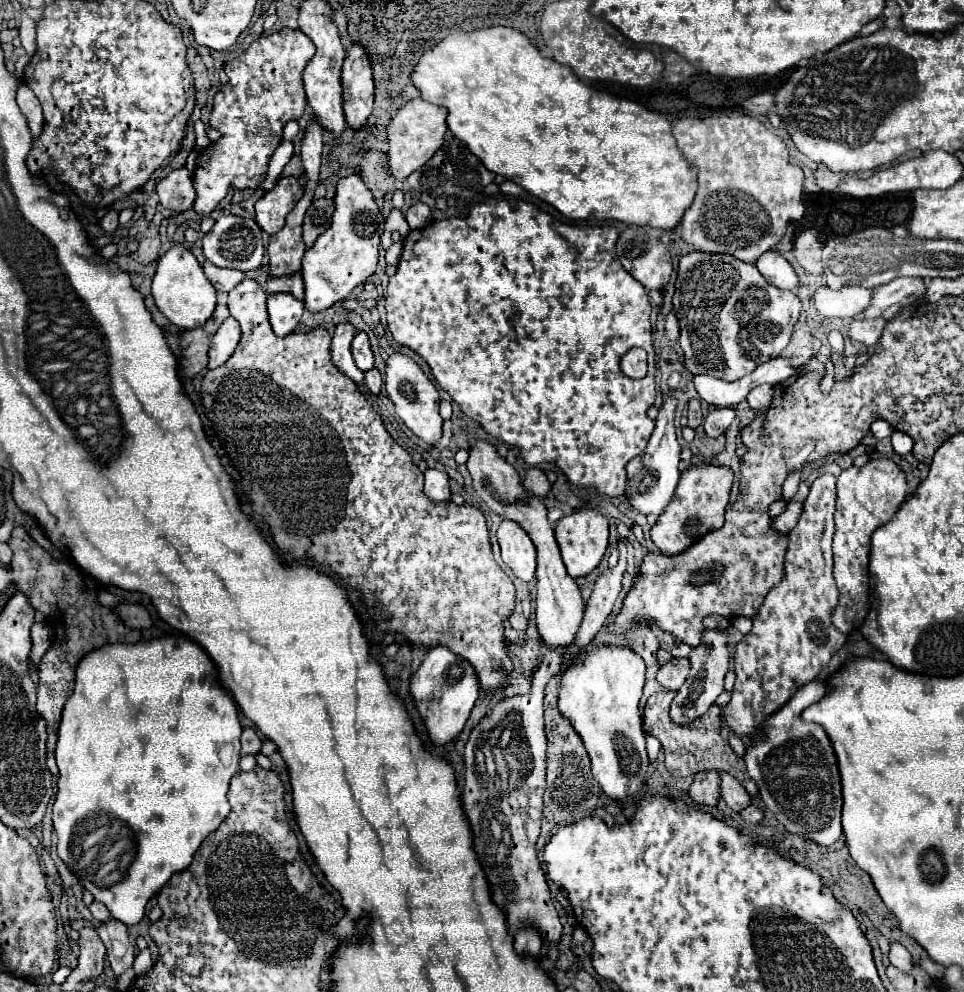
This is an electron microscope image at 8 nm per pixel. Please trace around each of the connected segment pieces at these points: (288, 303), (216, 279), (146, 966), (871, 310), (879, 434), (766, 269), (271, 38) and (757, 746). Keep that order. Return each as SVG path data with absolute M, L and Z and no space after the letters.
M273 293L267 299L267 311L275 335L285 337L295 331L305 307L299 299L291 297L289 293Z
M205 261L203 271L205 271L207 279L213 283L213 287L215 287L217 291L231 291L235 285L239 285L239 283L245 279L245 273L233 271L233 269L215 267L215 265L209 263L209 261Z
M143 949L143 951L139 951L139 955L135 957L135 963L133 963L133 971L135 971L135 975L145 975L149 969L151 969L151 953L149 953L149 949Z
M897 277L889 281L887 285L879 285L873 291L869 307L863 311L865 319L877 319L883 315L883 311L895 303L899 303L907 295L917 295L921 297L925 293L925 283L923 279L915 277Z
M875 419L873 423L871 423L871 433L877 437L877 439L883 439L883 437L889 437L891 433L893 433L893 429L891 429L891 425L885 421L885 419Z
M767 251L763 257L759 257L755 261L755 267L767 279L767 283L771 283L771 285L775 285L779 289L797 291L799 279L797 279L793 267L789 265L789 261L785 257L781 257L779 253Z
M281 29L271 35L261 35L255 39L249 49L239 57L229 63L225 63L225 73L229 77L229 83L215 95L215 105L211 111L211 121L209 125L221 131L221 139L211 143L207 149L201 151L201 167L195 171L195 189L197 189L197 199L195 199L195 211L199 215L209 215L217 203L227 195L227 189L257 189L265 175L267 175L267 163L269 157L273 155L275 147L281 143L283 135L283 125L291 119L299 119L303 115L303 105L305 105L305 89L301 83L303 69L307 67L309 59L313 57L315 47L309 41L309 37L303 31L295 29Z
M811 681L803 685L777 713L769 715L759 733L753 737L745 751L745 765L749 777L757 783L759 795L767 811L793 835L815 841L817 845L833 845L841 829L841 779L837 759L823 727L815 723L803 723L801 711L811 703L817 703L825 693L823 681Z

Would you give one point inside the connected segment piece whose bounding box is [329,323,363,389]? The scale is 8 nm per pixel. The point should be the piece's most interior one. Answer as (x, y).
(340, 355)

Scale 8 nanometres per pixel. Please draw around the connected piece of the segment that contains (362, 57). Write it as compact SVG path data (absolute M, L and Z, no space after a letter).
M353 43L347 49L341 85L343 85L343 111L347 125L359 129L371 115L373 89L375 89L371 57L361 43Z

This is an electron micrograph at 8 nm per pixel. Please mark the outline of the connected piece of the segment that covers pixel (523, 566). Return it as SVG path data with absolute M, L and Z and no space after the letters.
M503 521L497 529L497 541L505 565L511 567L513 575L521 581L535 579L535 545L529 535L515 523Z

